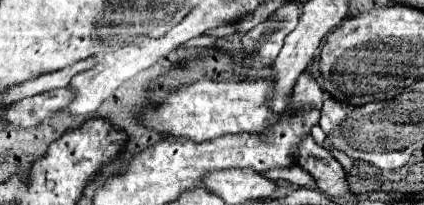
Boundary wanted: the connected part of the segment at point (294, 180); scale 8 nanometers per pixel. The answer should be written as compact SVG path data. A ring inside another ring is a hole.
M299 166L290 169L274 168L263 172L263 174L271 180L286 180L299 187L310 187L316 185L315 179Z

